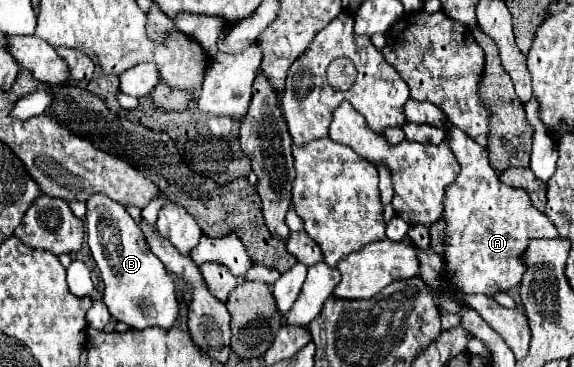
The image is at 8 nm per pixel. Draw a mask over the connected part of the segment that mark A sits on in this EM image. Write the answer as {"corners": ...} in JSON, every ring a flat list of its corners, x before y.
{"corners":[[448,125,448,143,462,171,456,183,448,187,444,199,444,259,448,269,454,270,455,275,451,278,455,289,468,295,480,293,492,297,494,293,506,292,522,281,526,267,520,257,528,247,528,241,532,237,558,237,558,231,546,213,532,207,524,189,500,183,498,173,488,163,484,147,452,125]]}

